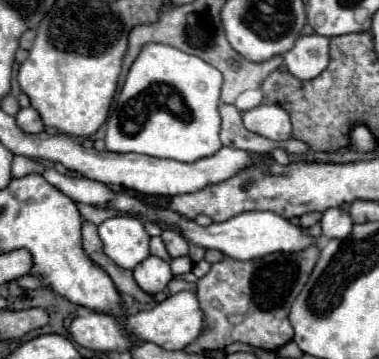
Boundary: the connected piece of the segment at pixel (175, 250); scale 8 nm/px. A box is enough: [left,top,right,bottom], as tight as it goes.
[161,229,189,259]

